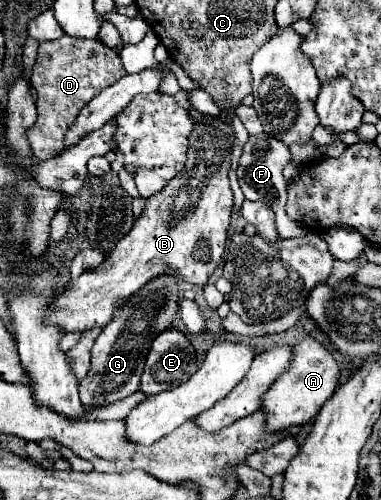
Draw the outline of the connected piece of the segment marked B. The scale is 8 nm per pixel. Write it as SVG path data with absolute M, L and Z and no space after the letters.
M200 115L194 123L194 129L190 133L190 147L188 147L188 161L184 169L156 195L146 199L146 207L140 213L140 217L134 221L132 231L116 241L116 247L108 253L110 257L100 265L96 271L88 271L80 275L78 279L72 279L66 287L66 293L62 293L56 299L58 311L48 315L50 323L60 325L64 331L86 331L92 327L104 327L110 323L124 299L128 299L132 293L136 293L150 277L162 275L162 273L174 273L176 277L204 287L208 277L218 267L218 261L224 255L224 247L228 241L228 227L230 227L230 213L232 213L232 189L228 181L230 173L230 157L234 147L234 127L226 119L226 115Z

